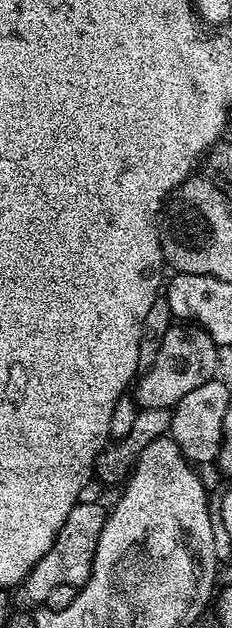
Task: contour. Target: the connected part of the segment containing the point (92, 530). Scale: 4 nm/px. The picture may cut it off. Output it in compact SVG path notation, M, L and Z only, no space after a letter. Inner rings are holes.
M77 502L70 517L66 517L52 548L44 554L42 561L38 561L32 567L32 571L20 584L18 594L20 594L22 602L29 603L32 609L36 609L47 604L50 592L58 589L58 585L71 583L73 587L78 589L88 580L98 545L98 537L102 533L106 518L105 508L102 508L100 503Z

